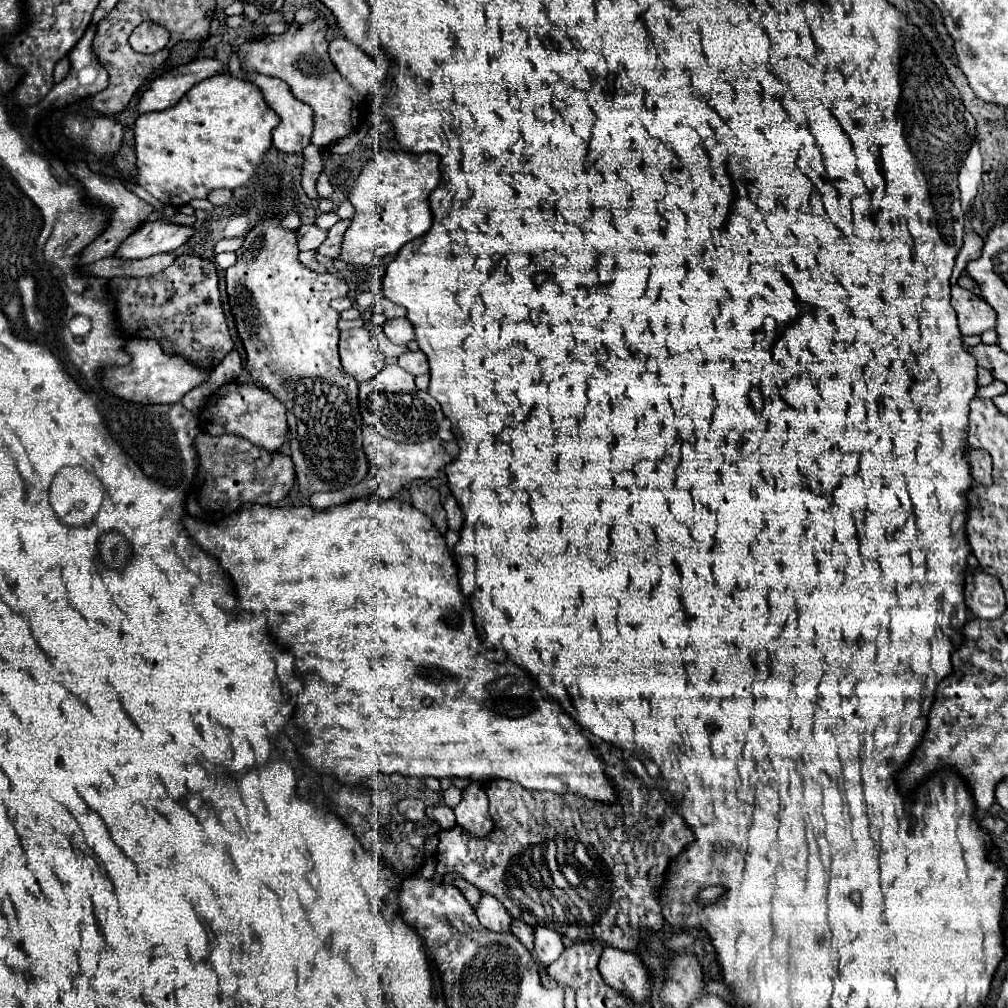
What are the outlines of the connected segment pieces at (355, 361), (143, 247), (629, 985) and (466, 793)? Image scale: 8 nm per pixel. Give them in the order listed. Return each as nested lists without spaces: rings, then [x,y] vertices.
[[[366,327],[350,329],[340,333],[340,359],[346,373],[350,373],[358,383],[372,379],[380,369],[384,369],[384,355],[370,349],[370,333]]]
[[[150,221],[144,223],[138,231],[134,231],[128,239],[124,239],[114,257],[146,259],[158,253],[170,253],[184,245],[192,233],[194,227],[174,225],[168,221]]]
[[[604,945],[598,961],[598,971],[612,989],[624,993],[636,1003],[648,1001],[650,997],[648,971],[636,953]]]
[[[470,783],[462,791],[462,801],[454,807],[456,823],[462,829],[468,829],[470,835],[484,837],[494,829],[494,823],[488,815],[488,797],[480,783]]]

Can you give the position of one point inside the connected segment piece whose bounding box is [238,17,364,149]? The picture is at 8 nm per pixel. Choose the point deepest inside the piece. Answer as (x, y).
(300, 57)

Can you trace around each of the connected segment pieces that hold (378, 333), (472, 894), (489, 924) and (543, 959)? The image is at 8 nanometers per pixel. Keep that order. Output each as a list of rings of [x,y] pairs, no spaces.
[[[374,329],[374,331],[372,331],[372,347],[378,349],[378,351],[382,351],[386,357],[398,357],[398,355],[402,355],[402,353],[406,351],[404,345],[394,345],[394,343],[382,333],[382,329]]]
[[[454,877],[454,885],[462,891],[462,895],[468,899],[470,905],[476,905],[476,903],[478,903],[478,899],[480,899],[482,893],[480,893],[474,885],[470,885],[466,879],[462,879],[462,877]]]
[[[482,895],[480,903],[476,905],[476,917],[490,931],[508,931],[512,921],[502,903],[492,895]]]
[[[534,927],[536,941],[534,941],[534,955],[542,965],[550,965],[552,961],[558,959],[558,955],[564,951],[562,937],[560,933],[546,929],[546,927]]]

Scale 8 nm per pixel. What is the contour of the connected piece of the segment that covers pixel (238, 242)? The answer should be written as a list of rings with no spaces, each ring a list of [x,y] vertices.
[[[230,238],[230,239],[222,239],[214,245],[214,253],[222,253],[222,252],[235,252],[240,247],[242,247],[244,242],[244,238]]]

